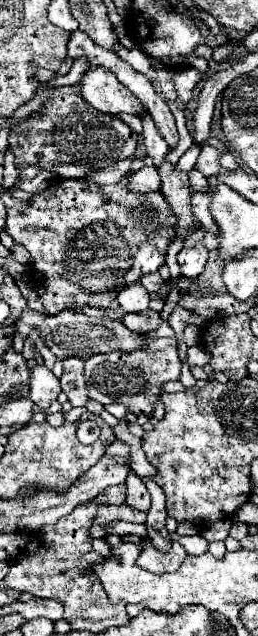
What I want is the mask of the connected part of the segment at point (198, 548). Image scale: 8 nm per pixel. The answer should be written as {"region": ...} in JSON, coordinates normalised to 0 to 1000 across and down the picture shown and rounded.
{"region":[[[682,836],[659,840],[667,849],[690,851],[733,873],[764,874],[806,866],[810,854],[779,843],[694,843]]]}

